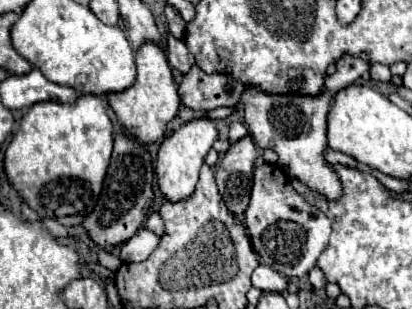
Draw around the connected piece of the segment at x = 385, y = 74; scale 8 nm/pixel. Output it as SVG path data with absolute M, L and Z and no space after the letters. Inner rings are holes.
M373 63L373 65L371 65L371 79L385 83L390 82L391 78L392 73L390 67L379 63Z

